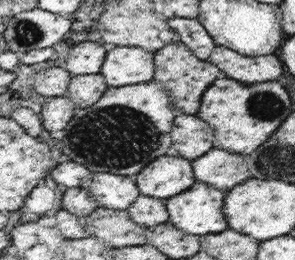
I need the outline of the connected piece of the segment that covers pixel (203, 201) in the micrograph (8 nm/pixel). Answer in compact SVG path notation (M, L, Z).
M195 182L189 189L166 200L168 223L196 236L221 233L227 229L223 215L225 195L211 185Z

